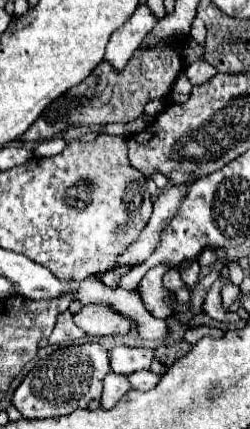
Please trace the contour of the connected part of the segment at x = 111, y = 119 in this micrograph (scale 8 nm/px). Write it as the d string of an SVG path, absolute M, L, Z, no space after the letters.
M159 43L153 49L137 49L125 69L115 73L113 67L103 61L93 73L69 93L61 95L53 105L41 113L41 117L27 129L19 141L45 141L61 135L67 127L73 125L107 125L107 123L129 123L143 115L143 105L151 99L163 99L169 95L173 81L183 71L183 57L177 43Z

